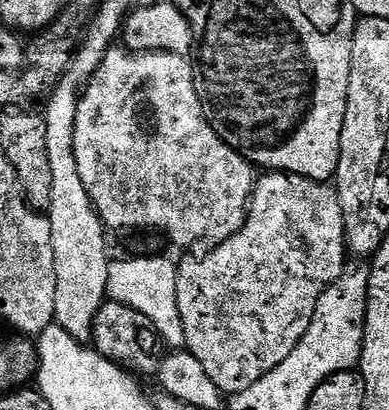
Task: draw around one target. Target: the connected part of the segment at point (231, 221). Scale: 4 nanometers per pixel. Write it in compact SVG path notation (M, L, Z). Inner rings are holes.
M115 45L111 47L103 58L102 64L94 70L93 75L90 77L90 82L85 84L84 90L81 92L78 108L76 109L76 121L74 125L74 157L76 159L76 165L78 166L78 173L80 175L80 181L84 183L84 189L90 203L94 207L95 214L102 220L103 228L107 232L110 231L163 231L166 234L166 239L170 243L175 243L178 247L190 247L193 243L198 243L201 239L210 238L210 241L221 241L232 237L242 227L242 220L244 218L244 212L247 210L250 202L250 195L254 192L254 185L256 182L256 171L247 159L240 153L236 153L229 145L225 143L221 137L214 132L212 125L202 115L202 106L198 100L198 90L194 84L194 76L196 74L195 68L192 66L191 60L185 55L173 55L172 53L164 53L163 51L127 51L125 46Z

